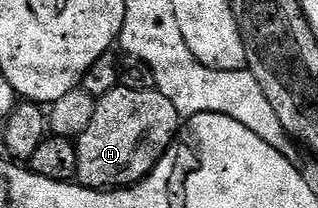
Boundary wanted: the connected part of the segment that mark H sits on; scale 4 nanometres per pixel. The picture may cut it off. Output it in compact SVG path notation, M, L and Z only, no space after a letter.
M120 84L107 91L107 95L97 98L95 116L91 118L87 131L76 138L79 155L76 184L85 189L106 191L137 184L178 140L182 124L183 118L175 111L171 99L155 87L132 89Z

